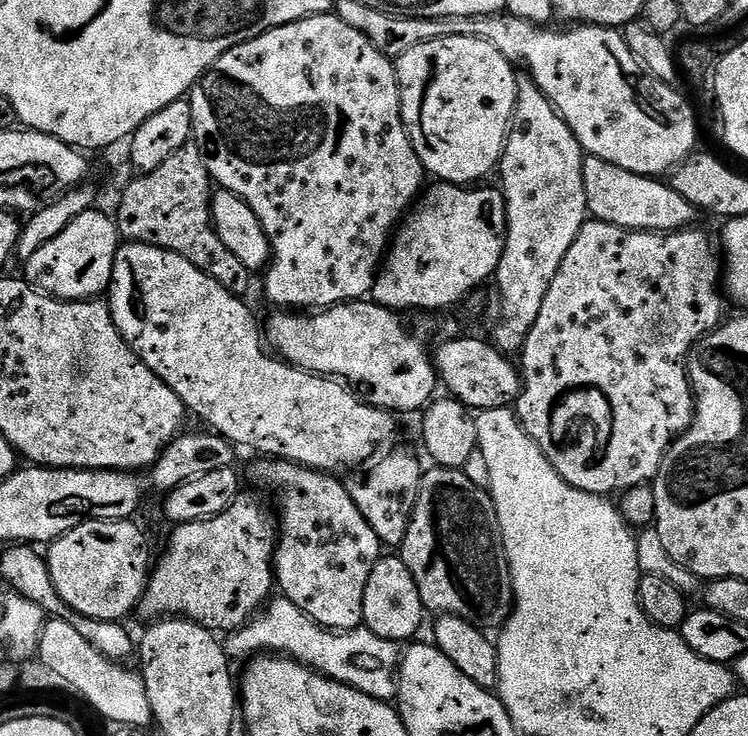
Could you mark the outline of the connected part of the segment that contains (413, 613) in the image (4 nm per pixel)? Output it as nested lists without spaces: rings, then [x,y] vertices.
[[[396,554],[381,555],[374,570],[370,570],[370,582],[366,582],[363,627],[378,634],[378,638],[408,642],[415,637],[412,635],[423,626],[424,616],[426,617],[426,609],[406,562]]]

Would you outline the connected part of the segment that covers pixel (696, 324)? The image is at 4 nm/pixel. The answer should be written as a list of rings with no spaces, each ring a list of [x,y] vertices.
[[[591,218],[584,221],[582,230],[578,230],[578,238],[574,238],[570,250],[566,250],[566,258],[562,258],[562,266],[558,266],[558,274],[554,274],[550,290],[546,290],[542,310],[538,310],[538,318],[518,353],[522,387],[514,405],[516,418],[564,481],[578,490],[608,498],[613,495],[611,492],[623,494],[630,488],[647,485],[656,479],[662,458],[676,437],[692,425],[696,411],[696,397],[692,394],[685,364],[688,352],[706,333],[713,332],[724,323],[724,300],[726,304],[722,291],[722,260],[717,245],[715,248],[711,238],[699,232],[696,226],[681,228],[679,232],[629,232],[610,222]]]

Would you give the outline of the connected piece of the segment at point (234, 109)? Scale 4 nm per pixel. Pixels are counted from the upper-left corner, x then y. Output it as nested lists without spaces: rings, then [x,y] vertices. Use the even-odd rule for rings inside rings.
[[[334,14],[311,16],[293,24],[271,28],[253,40],[233,46],[200,78],[199,84],[190,93],[190,103],[192,134],[206,162],[208,175],[223,191],[234,193],[242,198],[242,202],[246,202],[246,206],[250,206],[250,210],[254,210],[270,242],[271,259],[263,276],[264,296],[270,303],[276,304],[272,306],[280,310],[323,310],[335,304],[347,304],[350,300],[365,299],[374,286],[376,273],[390,247],[394,229],[421,195],[426,179],[424,163],[414,150],[400,113],[400,87],[393,57],[382,54],[382,50],[378,50],[378,46],[374,46],[366,34],[358,34],[358,30],[346,26],[346,22]]]

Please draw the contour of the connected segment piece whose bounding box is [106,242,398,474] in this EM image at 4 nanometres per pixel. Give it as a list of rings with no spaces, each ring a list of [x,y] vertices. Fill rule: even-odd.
[[[121,243],[114,258],[112,283],[108,285],[106,303],[112,309],[112,317],[117,330],[123,334],[124,341],[136,351],[137,358],[158,378],[162,378],[162,382],[166,382],[166,386],[170,386],[170,390],[174,390],[174,394],[178,394],[178,398],[184,403],[185,409],[191,415],[193,412],[198,419],[205,420],[208,423],[205,425],[211,431],[218,436],[225,436],[226,439],[232,441],[233,445],[240,447],[241,444],[244,448],[253,448],[254,451],[260,452],[256,454],[264,458],[288,460],[292,464],[317,468],[319,472],[336,474],[339,473],[339,468],[356,468],[359,464],[364,463],[367,465],[377,455],[376,447],[386,443],[395,432],[396,434],[398,432],[398,420],[393,413],[364,403],[355,391],[349,390],[339,379],[317,376],[315,372],[304,372],[266,350],[266,340],[262,335],[261,321],[260,324],[256,321],[255,314],[244,305],[245,301],[241,297],[235,296],[230,290],[226,290],[226,286],[214,282],[214,278],[210,278],[210,274],[198,270],[198,266],[194,266],[186,258],[182,258],[182,254],[174,254],[170,250],[159,248],[153,244]]]

